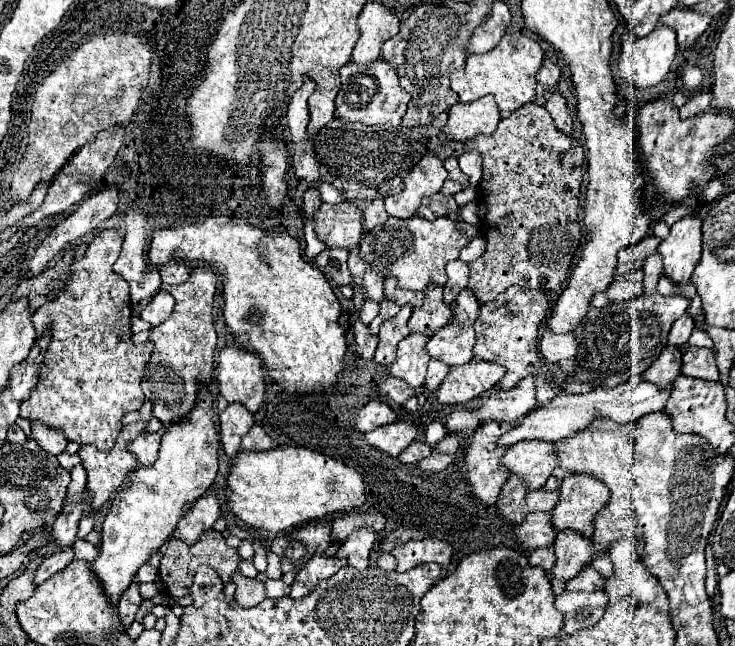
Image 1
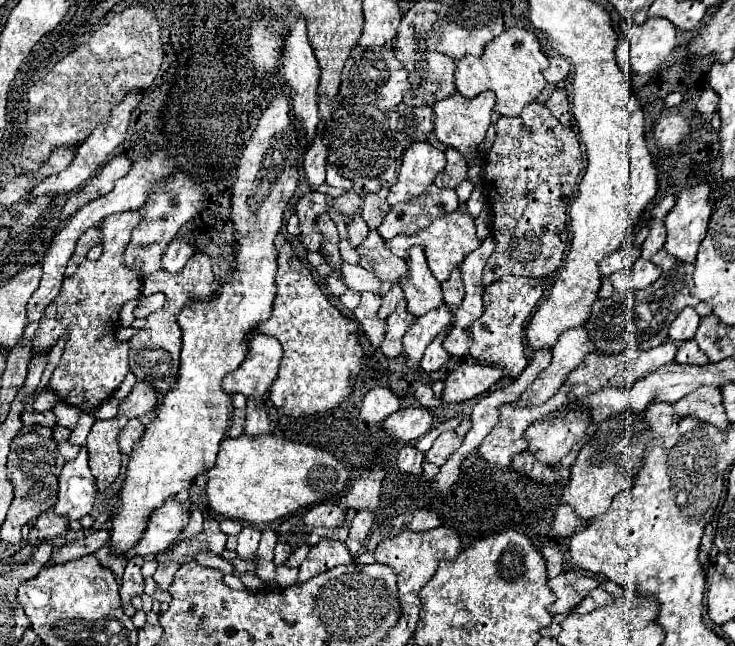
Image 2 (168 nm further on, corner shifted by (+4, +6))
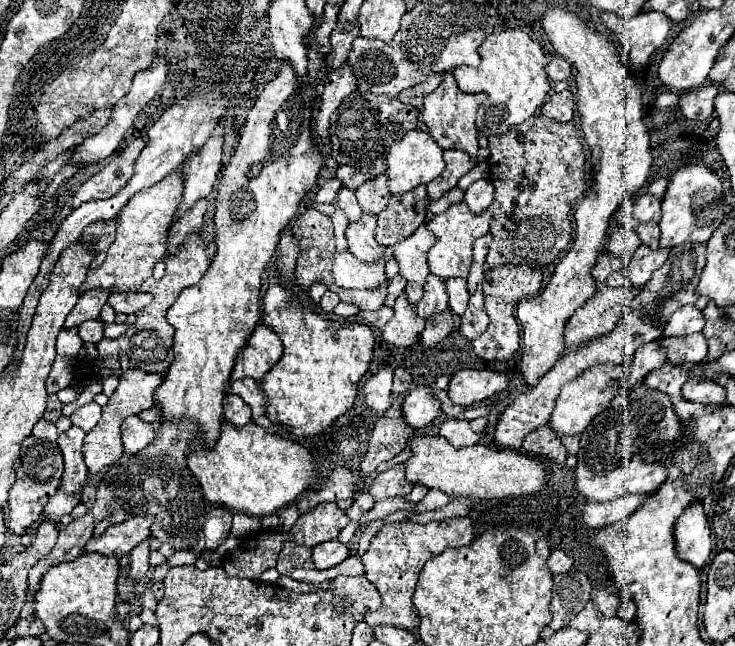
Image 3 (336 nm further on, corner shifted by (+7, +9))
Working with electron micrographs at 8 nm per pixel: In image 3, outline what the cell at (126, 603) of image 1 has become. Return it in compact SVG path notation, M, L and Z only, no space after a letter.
M146 539L146 543L136 545L130 551L130 569L128 569L128 577L134 581L142 581L150 569L148 565L148 553L150 553L150 539Z

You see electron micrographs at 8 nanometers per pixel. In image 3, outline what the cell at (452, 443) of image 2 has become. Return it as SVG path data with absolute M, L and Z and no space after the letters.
M448 419L440 425L438 433L456 449L460 447L466 447L466 445L476 445L478 443L478 435L470 429L468 421L458 421L458 419Z

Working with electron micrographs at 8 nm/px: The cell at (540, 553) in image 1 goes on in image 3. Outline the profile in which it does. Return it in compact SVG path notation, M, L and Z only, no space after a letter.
M552 551L550 559L548 559L548 567L554 575L558 573L568 573L572 567L572 559L564 553L564 551Z

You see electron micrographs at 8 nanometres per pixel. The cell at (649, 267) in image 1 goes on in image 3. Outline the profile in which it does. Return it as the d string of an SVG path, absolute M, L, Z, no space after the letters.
M648 193L638 197L634 203L634 219L640 223L660 223L660 219L662 219L660 201L662 199L652 197Z

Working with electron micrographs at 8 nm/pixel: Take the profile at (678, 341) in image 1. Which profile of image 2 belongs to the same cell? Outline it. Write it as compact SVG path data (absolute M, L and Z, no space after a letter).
M685 308L679 312L679 316L671 322L669 326L669 338L673 342L685 342L685 340L691 340L697 332L697 326L699 326L701 318L699 314L695 312L695 308Z

